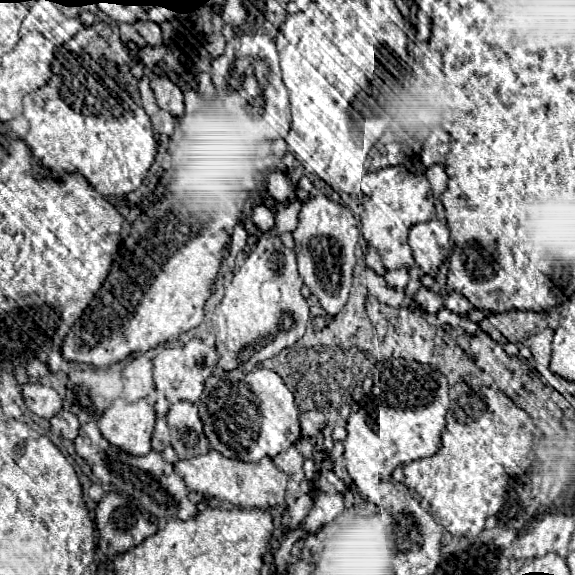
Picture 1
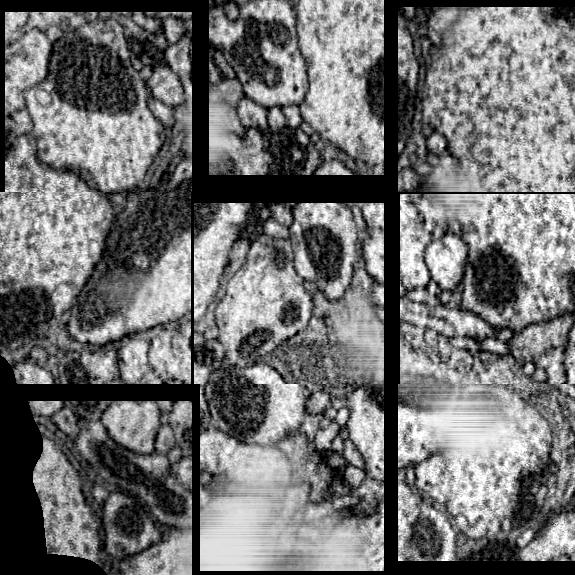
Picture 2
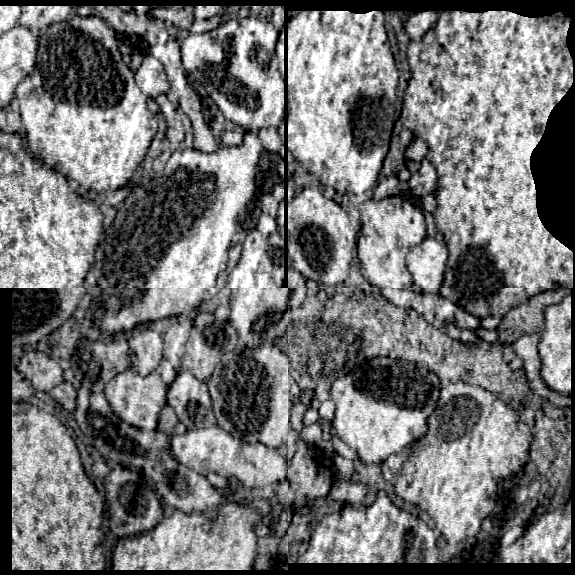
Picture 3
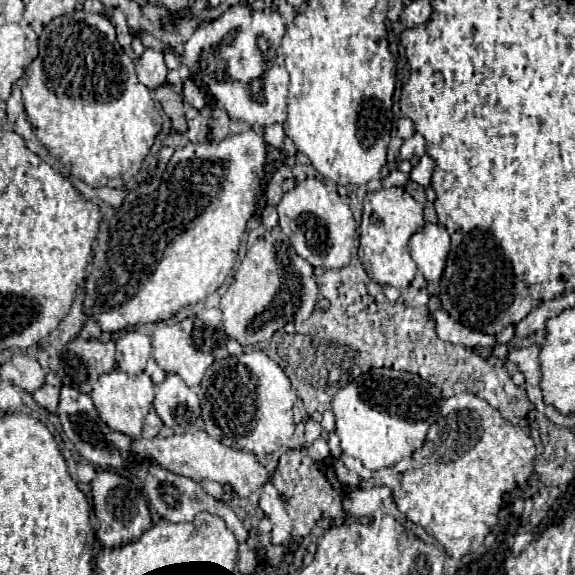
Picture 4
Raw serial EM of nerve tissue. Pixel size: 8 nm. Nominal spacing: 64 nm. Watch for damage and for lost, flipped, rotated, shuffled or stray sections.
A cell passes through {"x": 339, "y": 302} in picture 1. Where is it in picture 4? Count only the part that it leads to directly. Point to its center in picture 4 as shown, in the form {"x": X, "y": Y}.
{"x": 321, "y": 226}

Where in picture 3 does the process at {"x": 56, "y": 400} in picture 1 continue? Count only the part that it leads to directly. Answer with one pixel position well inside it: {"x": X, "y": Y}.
{"x": 37, "y": 366}

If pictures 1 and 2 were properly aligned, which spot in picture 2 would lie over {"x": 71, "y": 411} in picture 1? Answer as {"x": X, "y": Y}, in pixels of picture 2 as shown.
{"x": 77, "y": 412}

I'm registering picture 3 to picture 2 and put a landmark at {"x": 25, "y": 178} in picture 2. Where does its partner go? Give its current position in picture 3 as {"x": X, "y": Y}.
{"x": 16, "y": 173}

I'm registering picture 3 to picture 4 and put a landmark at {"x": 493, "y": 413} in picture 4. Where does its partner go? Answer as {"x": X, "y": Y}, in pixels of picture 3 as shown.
{"x": 488, "y": 400}

